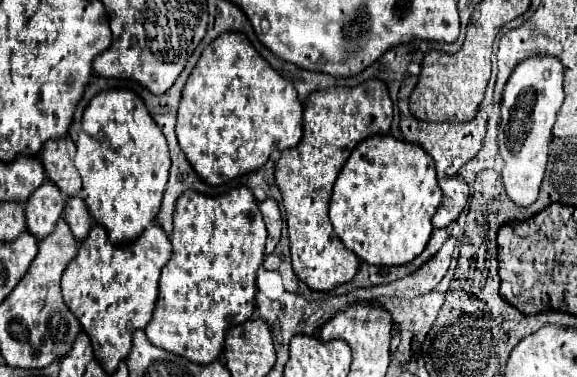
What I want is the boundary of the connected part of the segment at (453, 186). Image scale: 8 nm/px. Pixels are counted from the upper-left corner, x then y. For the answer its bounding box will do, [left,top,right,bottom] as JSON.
[432,177,468,229]

